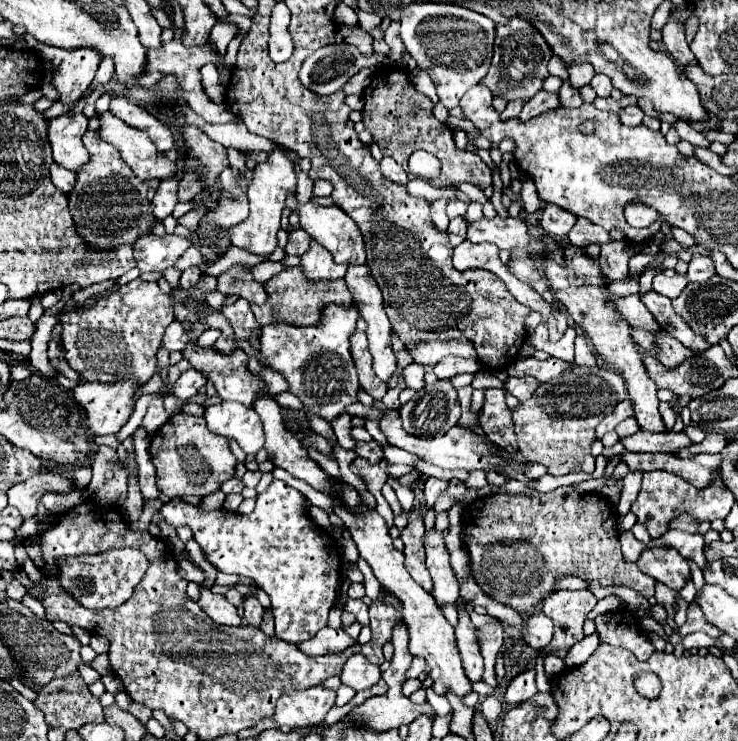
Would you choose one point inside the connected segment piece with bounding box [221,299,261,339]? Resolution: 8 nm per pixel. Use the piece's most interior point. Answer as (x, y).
(239, 314)

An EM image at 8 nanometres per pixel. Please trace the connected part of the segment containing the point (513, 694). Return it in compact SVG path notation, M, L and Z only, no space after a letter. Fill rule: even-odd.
M521 671L519 675L515 675L505 693L503 693L503 699L509 703L509 705L519 705L523 701L527 701L529 697L533 697L537 693L537 687L535 683L536 673L535 671Z

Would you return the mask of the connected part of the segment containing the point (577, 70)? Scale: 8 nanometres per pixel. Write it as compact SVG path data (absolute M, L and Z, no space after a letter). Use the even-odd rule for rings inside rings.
M581 61L581 63L571 63L567 65L567 73L569 73L569 81L575 89L583 87L585 83L589 83L595 75L595 69L589 61Z

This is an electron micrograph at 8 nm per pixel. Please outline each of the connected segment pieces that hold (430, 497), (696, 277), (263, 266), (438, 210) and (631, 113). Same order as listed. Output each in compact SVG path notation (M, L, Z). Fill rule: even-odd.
M429 477L425 481L425 495L427 495L427 505L435 505L437 497L447 489L447 481L439 481L439 479L433 479Z
M695 253L693 259L689 261L689 271L687 271L687 277L689 281L707 281L709 277L715 275L715 265L713 265L713 259L707 257L707 255L699 255Z
M269 261L269 263L259 263L250 268L250 273L257 283L265 283L269 281L273 275L277 275L281 269L285 269L285 265L281 261Z
M440 198L433 201L430 205L430 216L436 226L441 232L447 232L449 225L449 218L446 214L446 206L450 200L447 198Z
M631 105L631 107L625 107L623 111L619 111L619 119L623 125L629 125L629 127L637 127L643 123L643 117L645 113L641 113L641 109L637 105Z

